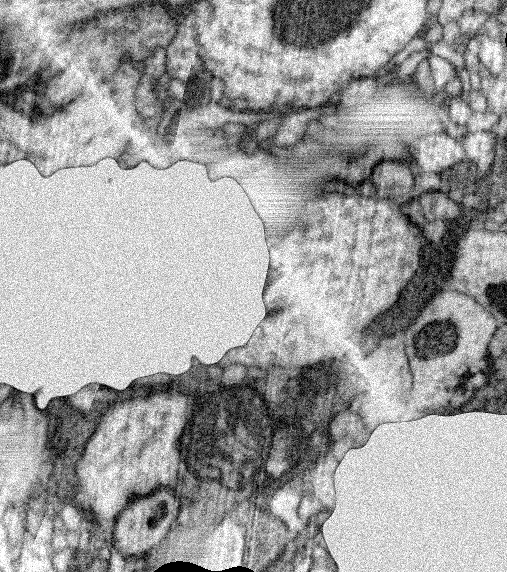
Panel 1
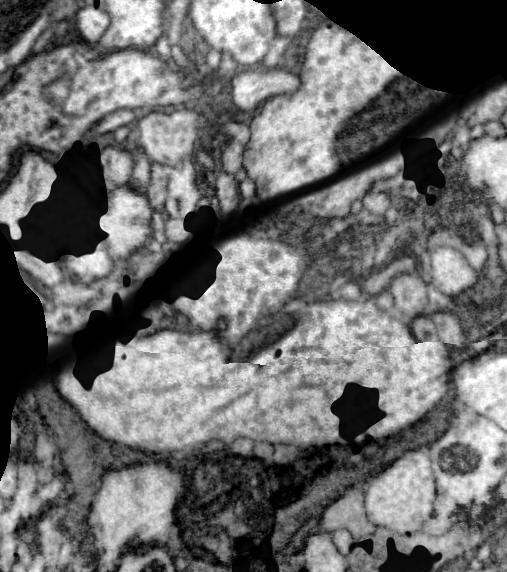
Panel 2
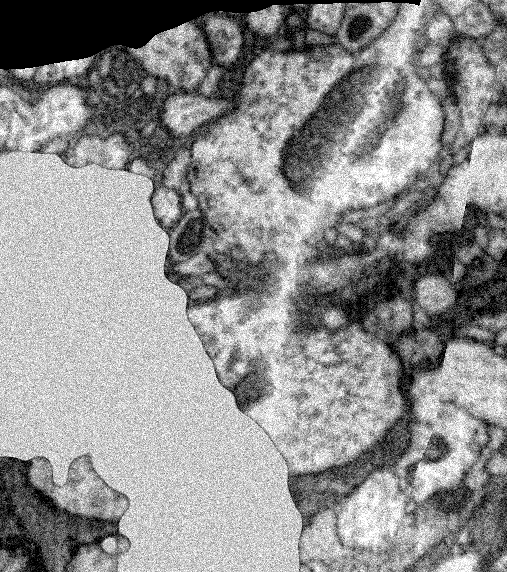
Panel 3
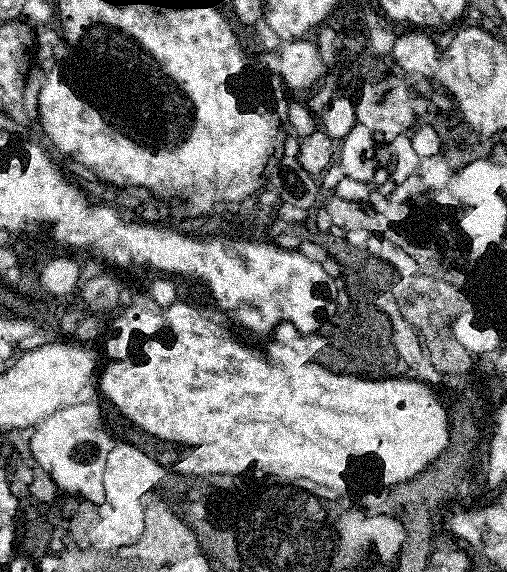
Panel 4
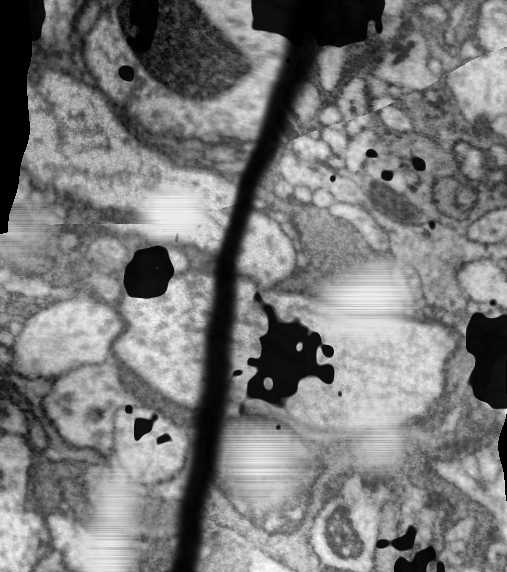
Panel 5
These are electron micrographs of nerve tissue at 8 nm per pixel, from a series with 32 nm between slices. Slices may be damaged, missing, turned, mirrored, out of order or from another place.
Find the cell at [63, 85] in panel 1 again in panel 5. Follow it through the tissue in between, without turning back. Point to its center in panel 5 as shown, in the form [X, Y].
[395, 118]

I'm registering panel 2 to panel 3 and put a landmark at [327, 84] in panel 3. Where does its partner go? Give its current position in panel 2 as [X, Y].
[390, 73]

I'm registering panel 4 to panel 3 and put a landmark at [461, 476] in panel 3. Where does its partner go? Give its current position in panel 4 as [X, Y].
[54, 484]

